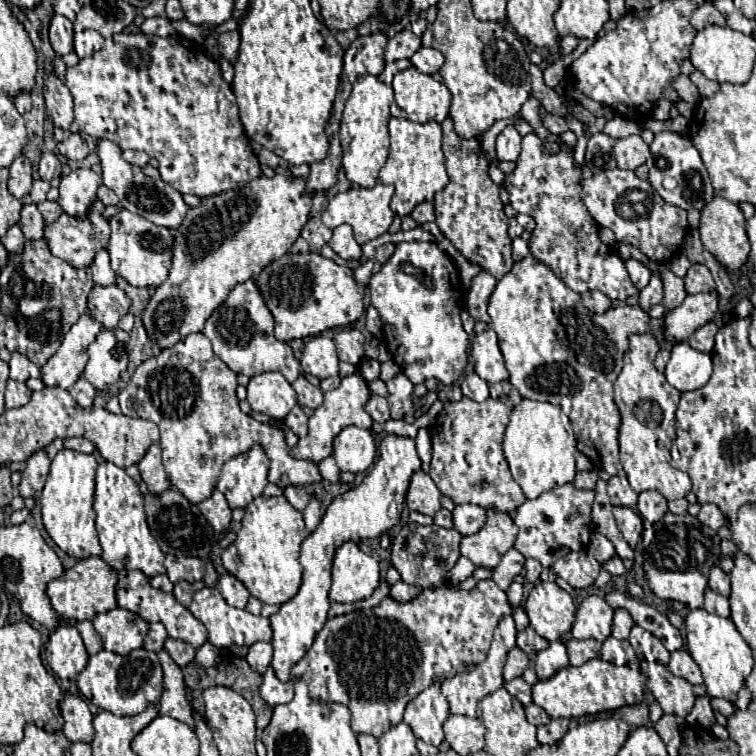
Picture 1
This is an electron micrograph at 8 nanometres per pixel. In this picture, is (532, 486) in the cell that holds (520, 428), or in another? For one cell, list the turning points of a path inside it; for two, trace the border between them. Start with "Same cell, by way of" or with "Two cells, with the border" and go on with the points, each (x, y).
Same cell, by way of (534, 441)

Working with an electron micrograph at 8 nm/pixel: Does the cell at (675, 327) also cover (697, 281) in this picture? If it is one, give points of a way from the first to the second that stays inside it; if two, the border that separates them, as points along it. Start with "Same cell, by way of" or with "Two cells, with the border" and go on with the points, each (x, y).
Two cells, with the border (687, 295), (699, 294), (702, 292), (710, 292), (710, 290), (715, 289)

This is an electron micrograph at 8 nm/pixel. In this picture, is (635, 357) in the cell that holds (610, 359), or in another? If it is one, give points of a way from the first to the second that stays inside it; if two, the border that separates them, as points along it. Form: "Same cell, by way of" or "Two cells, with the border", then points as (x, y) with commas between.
Two cells, with the border (619, 439), (621, 418), (618, 407), (614, 402), (613, 385), (622, 371), (623, 357), (625, 351), (628, 351), (629, 337), (648, 331)

